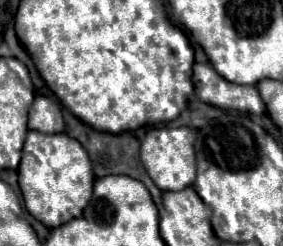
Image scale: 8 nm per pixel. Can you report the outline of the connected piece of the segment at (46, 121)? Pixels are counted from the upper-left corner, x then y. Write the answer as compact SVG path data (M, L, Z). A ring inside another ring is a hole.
M38 95L28 113L28 129L40 133L62 133L64 117L58 103L44 95Z

